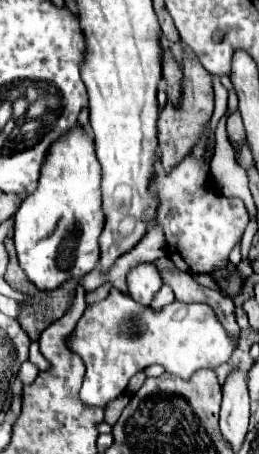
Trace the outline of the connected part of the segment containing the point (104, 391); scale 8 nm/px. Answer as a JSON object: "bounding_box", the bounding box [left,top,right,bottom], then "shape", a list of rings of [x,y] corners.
{"bounding_box":[70,287,236,407],"shape":[[[112,287],[106,299],[88,305],[88,309],[84,311],[84,315],[80,317],[80,321],[74,329],[74,335],[70,337],[70,349],[74,353],[78,353],[86,365],[80,399],[92,407],[106,407],[106,403],[114,401],[118,395],[122,395],[126,391],[128,381],[138,371],[144,371],[150,365],[162,365],[166,369],[166,373],[178,375],[184,381],[188,381],[200,369],[216,369],[218,365],[226,363],[236,347],[230,341],[230,337],[226,335],[218,317],[204,303],[174,301],[170,305],[164,305],[160,311],[154,311],[152,307],[136,303],[128,293],[122,293],[116,287]]]}

